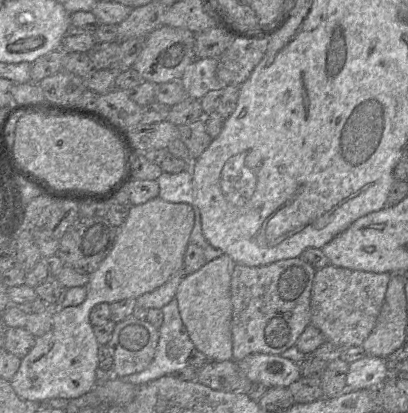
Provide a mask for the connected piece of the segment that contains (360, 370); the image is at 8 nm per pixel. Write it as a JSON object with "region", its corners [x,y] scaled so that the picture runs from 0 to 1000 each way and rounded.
{"region":[[[900,860],[855,881],[848,944],[919,942],[949,920],[944,869]]]}

